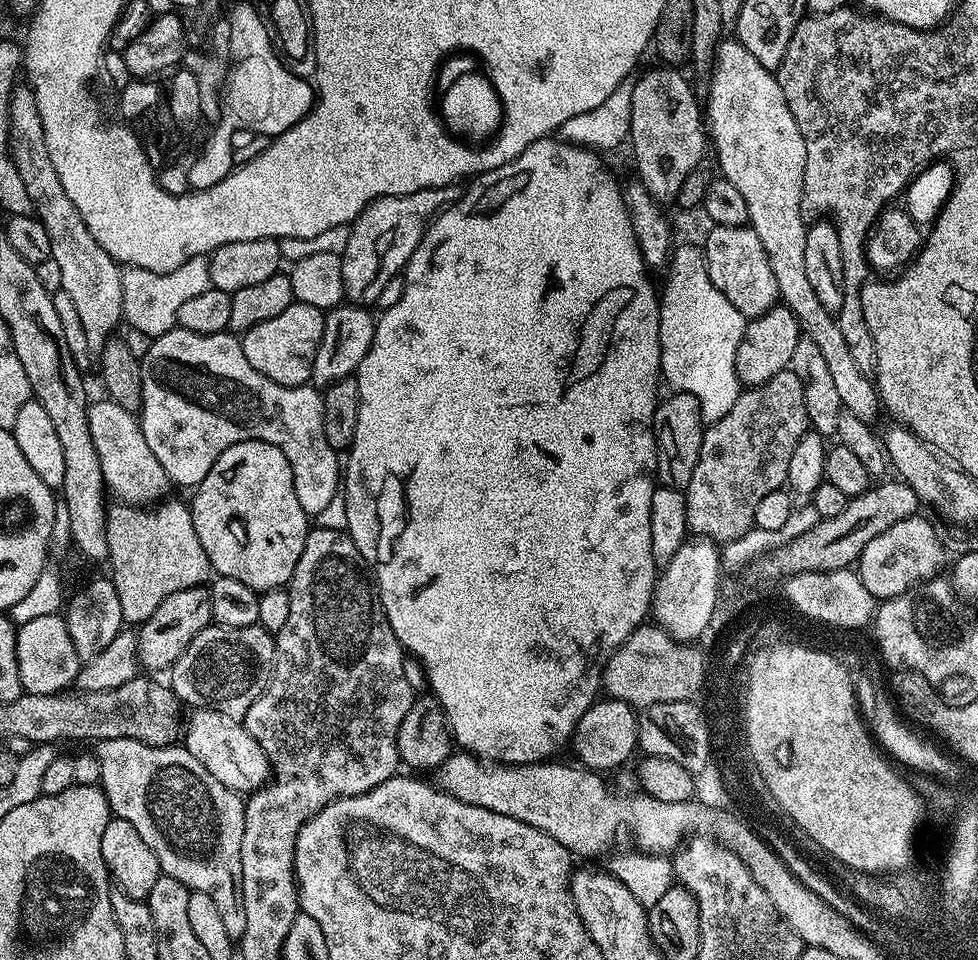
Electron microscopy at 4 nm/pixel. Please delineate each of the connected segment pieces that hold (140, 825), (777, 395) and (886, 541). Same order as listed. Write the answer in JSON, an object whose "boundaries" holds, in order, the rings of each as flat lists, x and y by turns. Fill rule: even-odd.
{"boundaries":[[[110,738,109,740,101,740,95,745,94,753,101,762,101,778,99,787,103,788,109,806,112,807,113,817,117,820,125,820,130,822,130,826,134,826,134,830,138,830,138,834,142,837,142,842,146,842,146,846,150,846,150,850,154,850,154,854,160,863,160,871,163,875,170,878,178,878,178,882,182,882,186,887,194,892,202,894,210,894,210,898,214,898,214,903,218,906,218,911,222,913,222,922,226,926,226,930,233,938,239,938,246,930,246,918,244,917,244,903,242,902,242,834,244,833,244,800,241,793,230,790,226,786,222,786,222,782,218,782,218,778,214,778,214,774,210,774,210,770,206,770,206,766,202,766,202,762,198,762,198,758,194,758,194,754,190,754,190,750,183,746,177,746,175,743,163,744,163,746,153,746,146,742,138,742,130,738]],[[791,370,774,374,770,382,745,387,738,402,734,402,734,406,730,406,722,418,711,421,705,427,698,466,694,466,694,478,690,478,684,492,689,533,723,546,749,532,754,526,754,510,758,510,758,502,762,502,766,494,787,485,790,454,794,454,794,446,798,446,809,428,806,398,802,398,802,382,798,382]],[[917,514,890,526,890,530,878,534,878,538,873,538,866,545,866,550,862,550,858,575,862,586,866,586,866,590,870,590,877,601,883,602,933,579,939,573,936,571,943,566,946,549,938,538,936,525,931,519,923,520,922,517]]]}

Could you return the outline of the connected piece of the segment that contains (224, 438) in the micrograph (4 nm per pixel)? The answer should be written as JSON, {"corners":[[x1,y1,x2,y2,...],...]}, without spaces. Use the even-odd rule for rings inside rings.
{"corners":[[179,326,171,328,166,334,155,337,149,343,152,345,145,352,142,352,140,361,142,398,140,399,138,419,142,434,146,438,146,443,150,445,150,451,154,453,154,458,158,458,158,462,162,462,162,470,166,470,169,481,173,485,181,484,182,487,188,488,188,490,195,489,196,485,202,482,202,478,206,478,206,474,210,474,210,466,214,466,214,462,218,462,222,450,226,450,238,442,261,440,270,446,278,446,278,450,282,450,282,454,286,454,286,462,290,462,290,470,294,474,294,490,298,494,298,502,302,506,302,510,308,513,309,517,315,518,318,514,322,514,322,509,334,499,334,494,341,491,342,488,342,460,341,457,340,460,336,457,339,456,337,449,332,448,330,442,326,442,326,430,322,426,324,398,321,389,311,383,299,384,293,388,282,386,278,382,266,378,266,374,258,374,258,370,254,370,254,366,250,366,250,362,246,362,246,354,242,350,240,342,241,337,228,330,215,332,214,334,198,334]]}

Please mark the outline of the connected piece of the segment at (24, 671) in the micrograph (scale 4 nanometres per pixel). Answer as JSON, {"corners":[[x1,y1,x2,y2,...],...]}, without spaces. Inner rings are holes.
{"corners":[[60,614,34,618,34,622,19,625,16,629,16,657,25,693,39,696,54,696,65,691,80,675,82,667,74,642,70,642,66,622]]}

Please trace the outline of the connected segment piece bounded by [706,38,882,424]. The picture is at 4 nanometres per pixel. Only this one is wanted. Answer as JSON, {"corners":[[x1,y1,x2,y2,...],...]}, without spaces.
{"corners":[[724,38,717,44,716,59,710,65,711,72,712,77,708,80,708,104,706,100,706,132,710,137,711,151,712,148,716,151,716,160,720,163,719,175,730,181,741,192,742,198,746,198,748,224,754,234,758,234,762,250,766,250,770,271,774,273,774,282,778,282,783,307,789,308,795,314,801,333,817,344,818,351,823,355,832,375,834,387,838,390,841,409,854,414,854,418,862,422,872,424,875,416,882,412,880,394,876,391,873,377,858,370,835,315,828,312,822,302,818,302,818,294,814,294,814,286,810,286,806,274,808,224,806,213,800,207,806,170,806,142,798,130,798,122,794,122,794,114,790,114,790,106,786,106,786,94,782,94,782,86,776,81,775,71,762,66,762,62,757,62,754,54,750,54,750,50,746,50,746,46,742,46,735,38]]}

